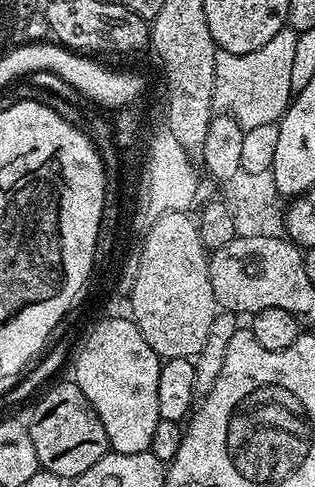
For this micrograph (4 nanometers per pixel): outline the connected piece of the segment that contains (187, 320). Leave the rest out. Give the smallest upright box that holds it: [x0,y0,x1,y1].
[128,212,216,360]

